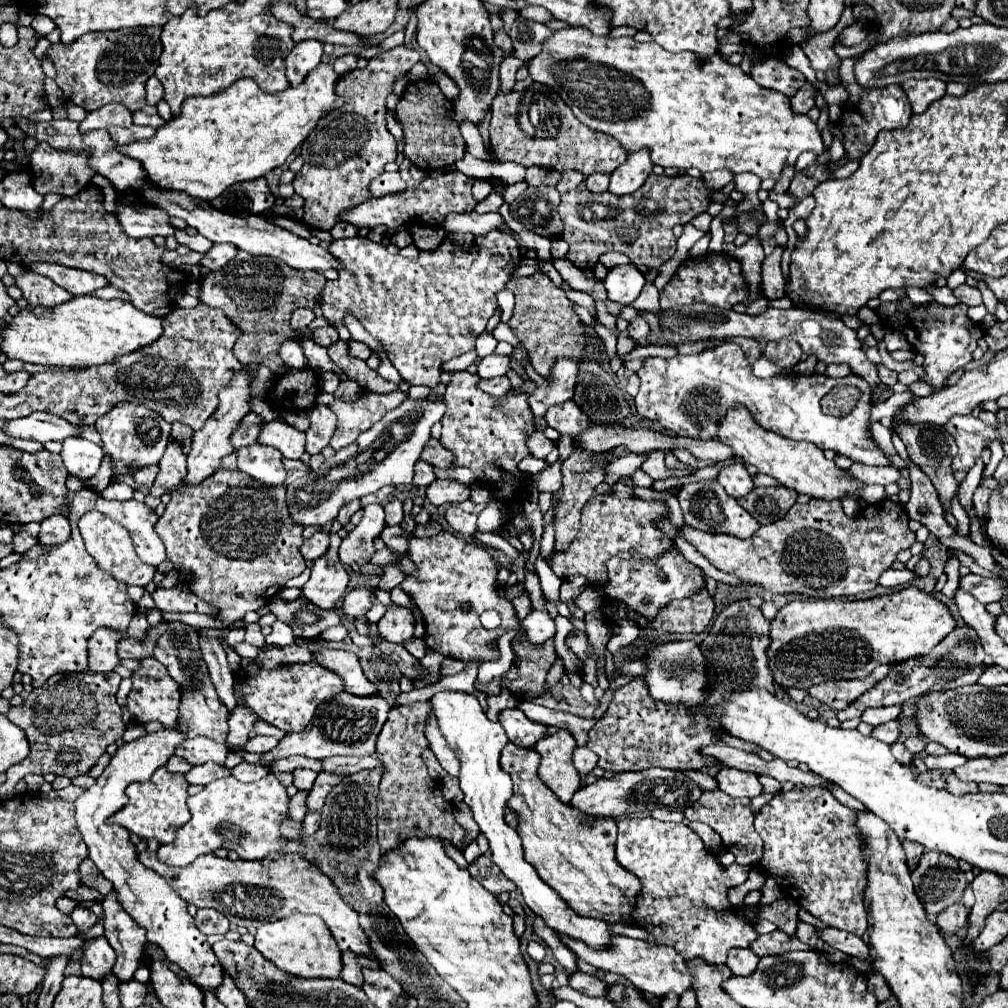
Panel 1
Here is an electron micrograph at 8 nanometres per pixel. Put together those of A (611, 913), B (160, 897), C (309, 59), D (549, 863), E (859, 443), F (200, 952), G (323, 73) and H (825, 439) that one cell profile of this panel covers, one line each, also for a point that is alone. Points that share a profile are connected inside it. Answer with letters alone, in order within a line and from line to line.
A D
B F
C
E H
G

